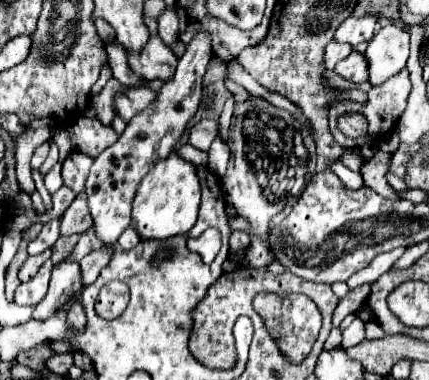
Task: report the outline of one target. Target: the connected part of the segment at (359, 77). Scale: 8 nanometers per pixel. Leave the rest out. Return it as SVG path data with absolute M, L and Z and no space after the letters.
M352 53L350 57L342 59L336 65L334 73L340 75L342 79L350 79L354 83L364 83L368 79L368 63L362 53Z

